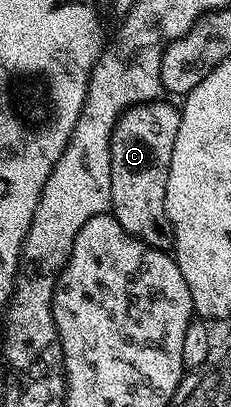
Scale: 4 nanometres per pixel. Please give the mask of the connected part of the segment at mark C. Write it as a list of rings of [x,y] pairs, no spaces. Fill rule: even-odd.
[[[157,98],[125,108],[112,127],[110,142],[111,215],[132,236],[165,250],[172,248],[172,223],[166,214],[166,182],[179,125],[180,108]]]

